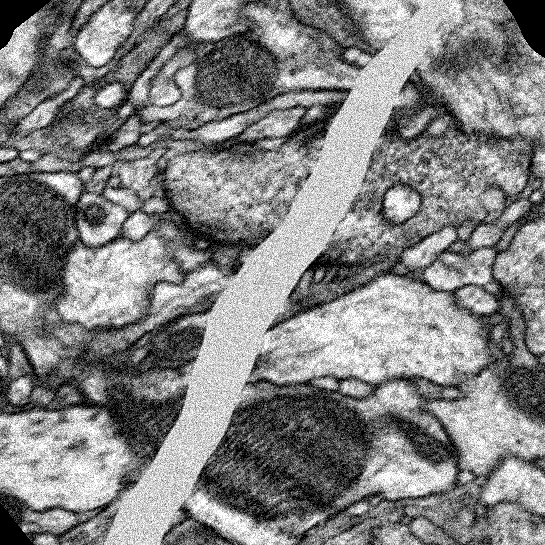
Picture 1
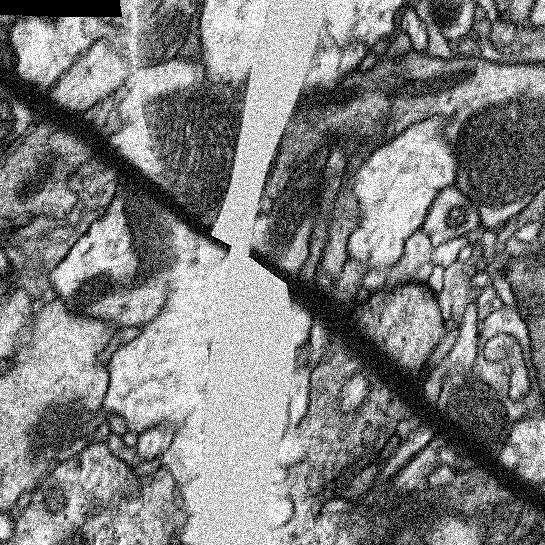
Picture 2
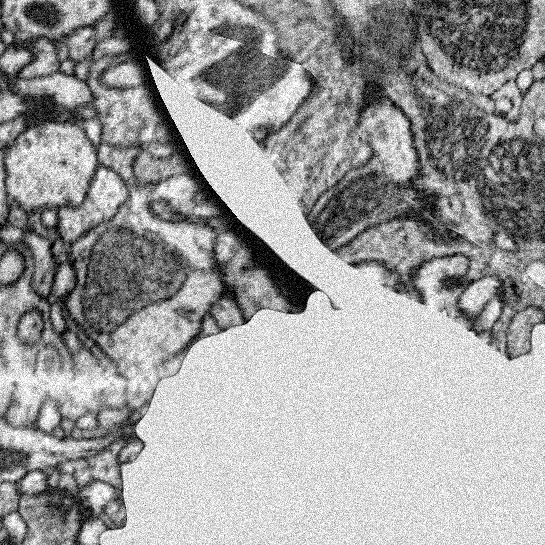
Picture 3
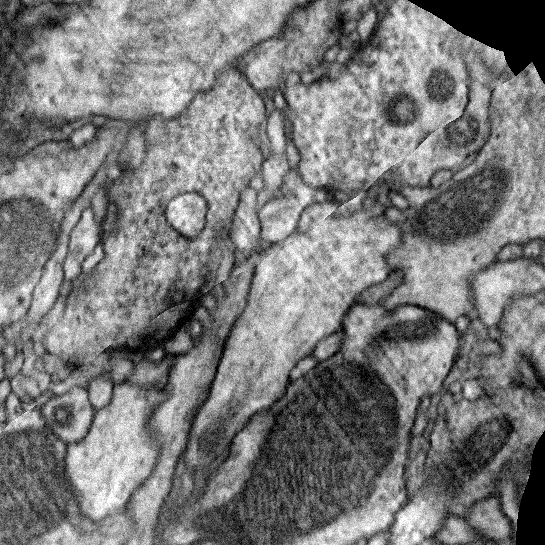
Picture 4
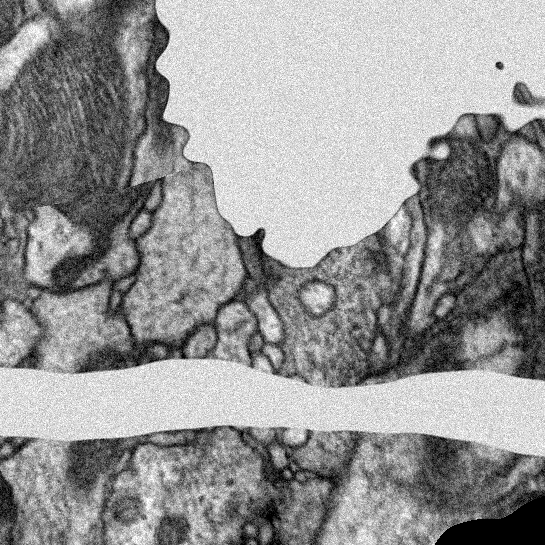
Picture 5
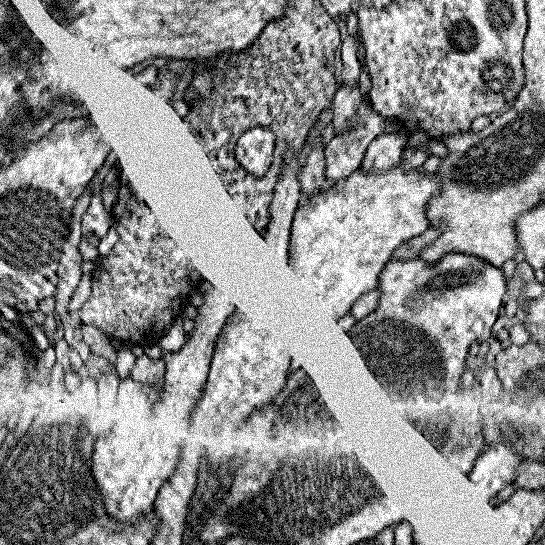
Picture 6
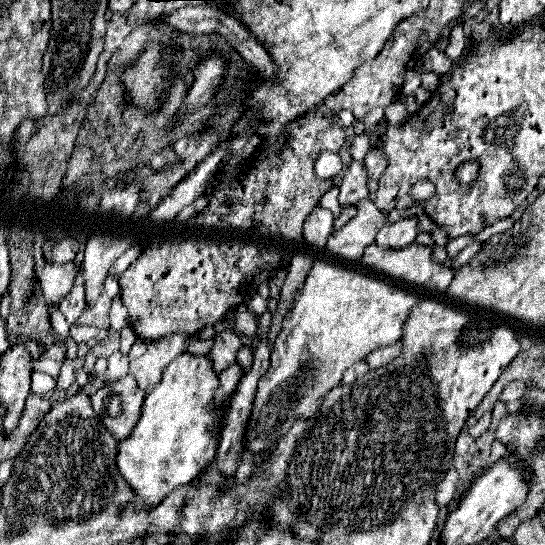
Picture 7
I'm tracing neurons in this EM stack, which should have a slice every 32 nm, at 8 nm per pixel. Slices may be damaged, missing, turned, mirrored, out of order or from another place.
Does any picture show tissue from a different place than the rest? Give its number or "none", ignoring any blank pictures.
3

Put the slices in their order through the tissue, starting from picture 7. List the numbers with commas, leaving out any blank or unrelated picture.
7, 2, 5, 1, 4, 6

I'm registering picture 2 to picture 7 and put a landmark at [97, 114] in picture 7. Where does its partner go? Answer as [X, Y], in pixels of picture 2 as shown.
[505, 517]

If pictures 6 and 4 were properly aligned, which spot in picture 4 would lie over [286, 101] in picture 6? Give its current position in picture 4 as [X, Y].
[215, 170]

